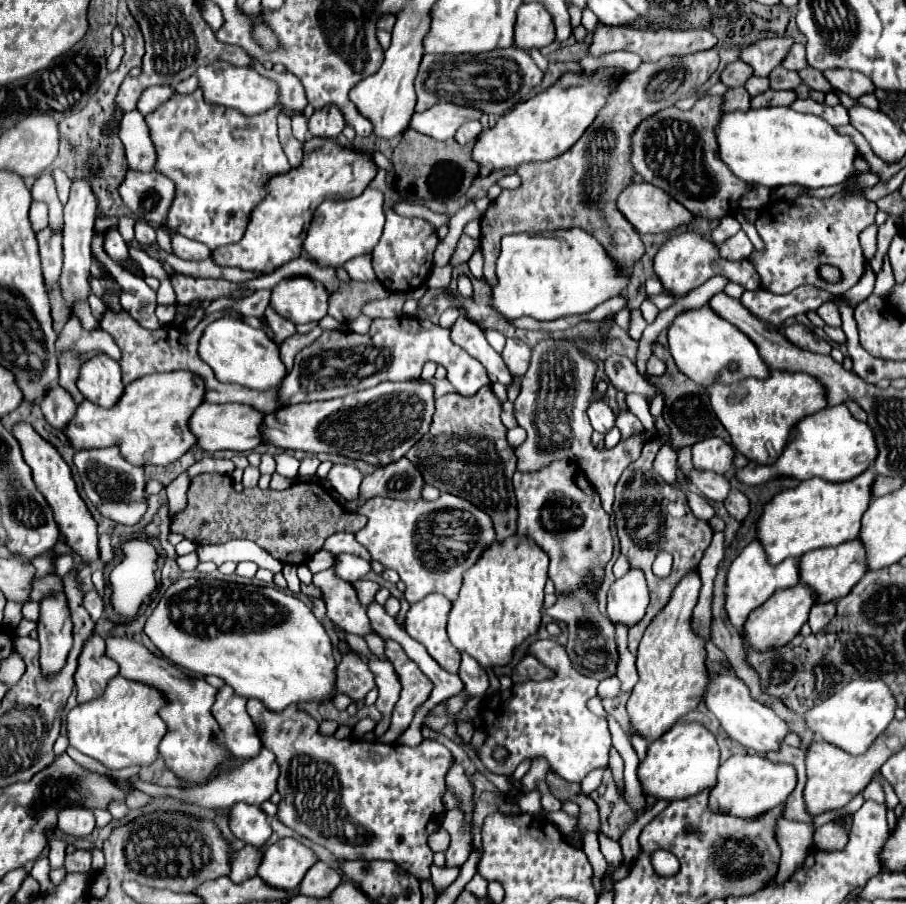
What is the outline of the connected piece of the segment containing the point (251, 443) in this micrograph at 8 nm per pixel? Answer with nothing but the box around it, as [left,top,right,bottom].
[190,403,266,453]

